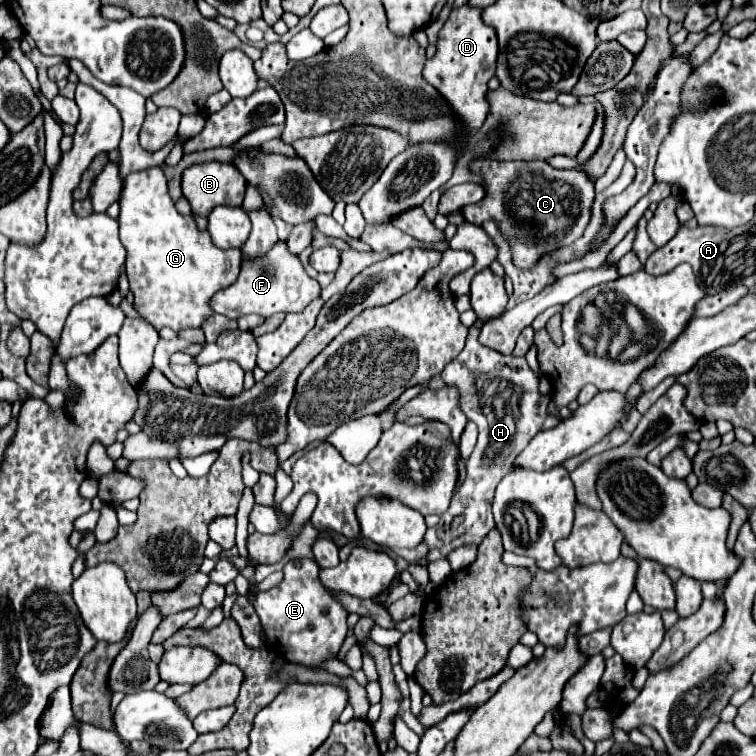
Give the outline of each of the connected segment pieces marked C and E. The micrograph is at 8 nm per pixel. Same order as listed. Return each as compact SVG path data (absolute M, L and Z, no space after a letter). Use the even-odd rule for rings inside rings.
M480 159L472 163L472 171L480 173L486 179L486 197L474 205L464 207L466 221L484 223L486 219L496 219L500 223L502 233L508 237L514 263L522 269L530 269L540 255L566 247L574 243L586 229L590 221L590 209L594 201L594 181L582 169L554 169L546 161L498 161L498 159Z
M308 557L288 561L284 565L284 579L268 591L258 591L254 601L254 609L266 635L266 645L286 661L304 667L320 667L330 657L338 655L348 633L348 611L320 583L318 571L320 567L316 561Z

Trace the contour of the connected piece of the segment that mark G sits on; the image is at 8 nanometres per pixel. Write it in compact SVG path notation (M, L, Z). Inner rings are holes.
M160 167L124 177L118 223L120 241L128 251L126 275L140 317L156 329L200 327L214 313L208 305L210 297L236 281L242 261L240 249L218 249L208 231L198 231L192 217L176 211Z

